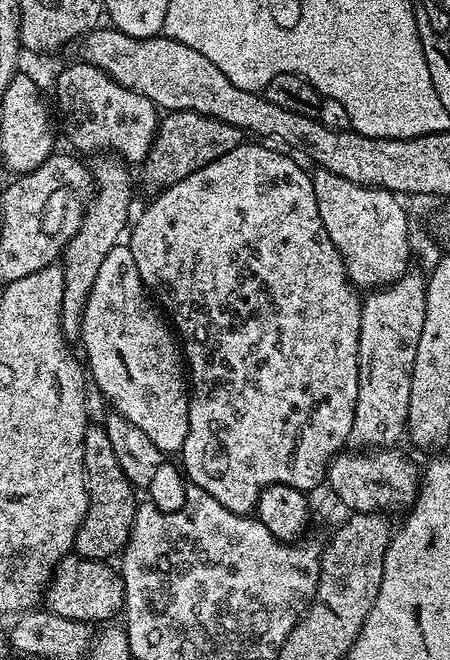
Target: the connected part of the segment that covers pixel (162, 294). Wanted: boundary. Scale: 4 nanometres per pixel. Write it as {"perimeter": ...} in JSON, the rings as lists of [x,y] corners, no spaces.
{"perimeter":[[[241,142],[241,144],[234,150],[230,150],[230,154],[222,154],[222,158],[218,158],[218,162],[210,162],[210,166],[202,166],[202,170],[198,170],[194,174],[182,178],[176,184],[169,184],[167,188],[163,189],[163,191],[157,195],[160,197],[158,197],[157,200],[137,218],[137,220],[135,217],[134,223],[130,228],[130,236],[132,232],[130,247],[134,254],[134,263],[138,265],[138,274],[142,278],[144,287],[147,288],[149,293],[154,297],[155,303],[163,309],[167,319],[174,325],[175,331],[178,333],[179,339],[182,341],[182,356],[186,361],[187,371],[190,373],[188,434],[182,449],[182,457],[184,456],[184,472],[190,479],[192,479],[191,483],[195,485],[195,487],[201,488],[206,494],[210,494],[210,498],[218,498],[218,502],[222,502],[222,506],[226,506],[226,510],[230,510],[239,516],[247,516],[255,513],[256,504],[260,501],[260,495],[275,484],[294,486],[300,492],[308,494],[311,493],[311,488],[316,488],[319,484],[323,485],[325,483],[329,464],[336,459],[341,449],[349,443],[348,435],[354,426],[356,403],[358,402],[358,396],[360,394],[360,370],[362,367],[360,362],[360,312],[362,309],[362,300],[361,297],[356,297],[358,292],[352,281],[348,278],[348,271],[344,265],[344,259],[340,256],[339,250],[336,249],[334,242],[330,238],[330,234],[326,230],[326,226],[322,224],[322,218],[318,214],[318,198],[314,194],[311,175],[309,175],[307,171],[304,173],[303,170],[287,156],[287,154],[289,155],[287,151],[284,151],[285,153],[275,152],[274,149],[267,148],[267,146],[264,145],[267,143],[252,143],[256,144]]]}

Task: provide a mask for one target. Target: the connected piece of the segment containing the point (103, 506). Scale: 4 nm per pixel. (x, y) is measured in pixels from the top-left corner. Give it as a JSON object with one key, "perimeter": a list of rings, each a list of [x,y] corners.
{"perimeter":[[[89,423],[84,435],[84,477],[88,491],[88,509],[76,535],[74,552],[81,560],[108,562],[119,557],[128,544],[138,507],[138,492],[126,478],[122,462],[118,462],[118,454],[114,454],[110,434],[99,424]]]}

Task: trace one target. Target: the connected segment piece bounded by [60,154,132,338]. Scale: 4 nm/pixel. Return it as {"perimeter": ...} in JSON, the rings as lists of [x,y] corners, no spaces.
{"perimeter":[[[104,154],[90,164],[90,176],[96,180],[96,201],[92,204],[92,213],[81,219],[76,233],[64,246],[62,253],[62,271],[64,273],[64,290],[62,292],[62,330],[65,337],[76,338],[80,334],[80,323],[86,310],[86,302],[90,298],[90,290],[94,280],[98,278],[98,270],[102,270],[102,262],[106,262],[106,254],[118,243],[130,224],[128,207],[132,204],[132,188],[128,185],[128,172],[125,161]]]}

